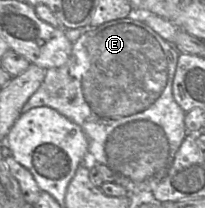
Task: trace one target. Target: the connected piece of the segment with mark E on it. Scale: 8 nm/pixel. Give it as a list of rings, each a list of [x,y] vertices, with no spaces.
[[[129,17],[98,27],[67,29],[64,33],[72,42],[69,59],[60,67],[46,70],[43,82],[25,103],[22,112],[40,106],[55,109],[83,130],[88,139],[92,163],[108,166],[115,174],[137,184],[137,189],[142,192],[153,191],[167,175],[175,154],[188,134],[184,124],[186,113],[172,94],[179,51],[146,23]]]

